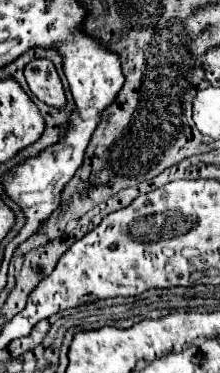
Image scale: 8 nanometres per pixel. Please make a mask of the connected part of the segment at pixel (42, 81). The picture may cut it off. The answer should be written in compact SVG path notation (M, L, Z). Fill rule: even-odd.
M39 58L25 66L25 78L31 82L31 92L53 108L65 106L65 92L61 78L51 60Z

